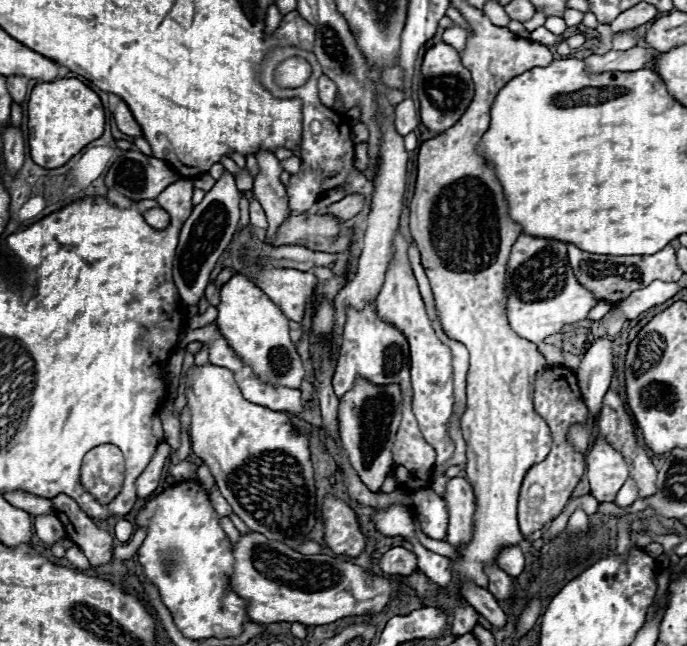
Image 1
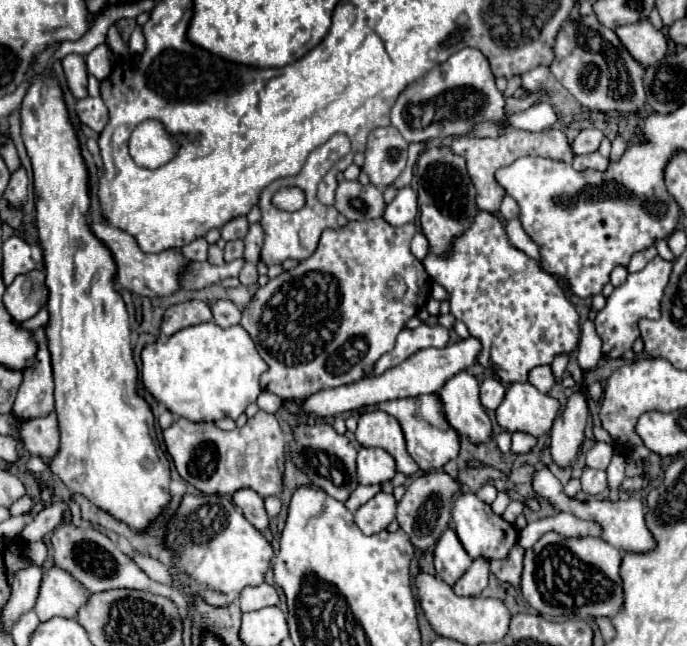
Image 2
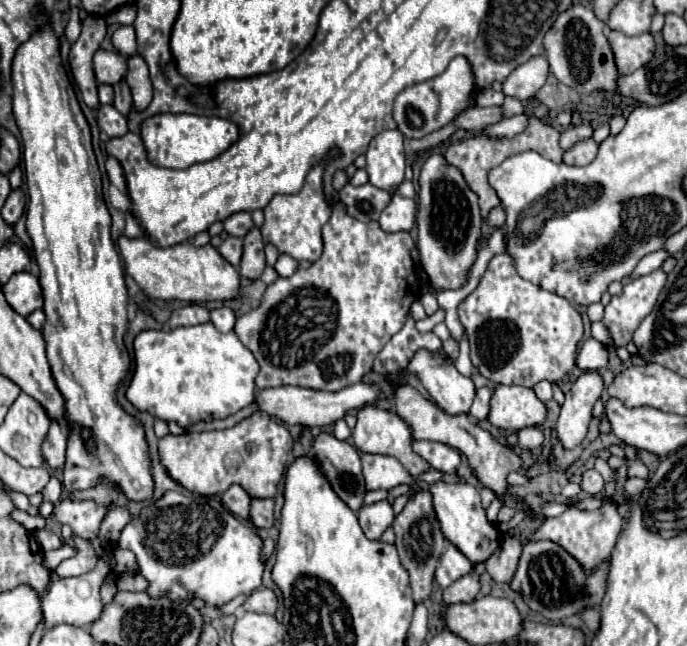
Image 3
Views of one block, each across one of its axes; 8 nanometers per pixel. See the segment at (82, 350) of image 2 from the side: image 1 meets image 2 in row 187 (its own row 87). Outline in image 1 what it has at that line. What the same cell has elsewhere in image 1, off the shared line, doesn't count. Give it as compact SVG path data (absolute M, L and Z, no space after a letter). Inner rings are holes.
M76 78L36 84L28 100L28 146L32 160L42 168L60 168L104 132L104 110L98 94Z

